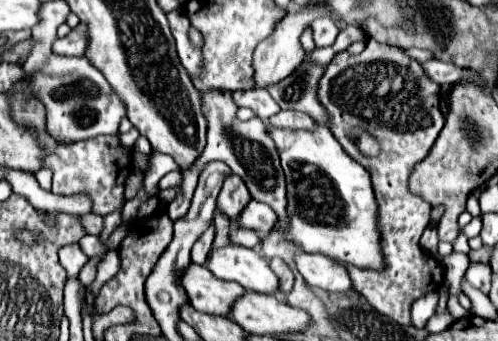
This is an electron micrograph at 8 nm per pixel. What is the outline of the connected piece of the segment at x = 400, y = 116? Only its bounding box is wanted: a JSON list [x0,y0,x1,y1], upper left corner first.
[317,41,445,325]

